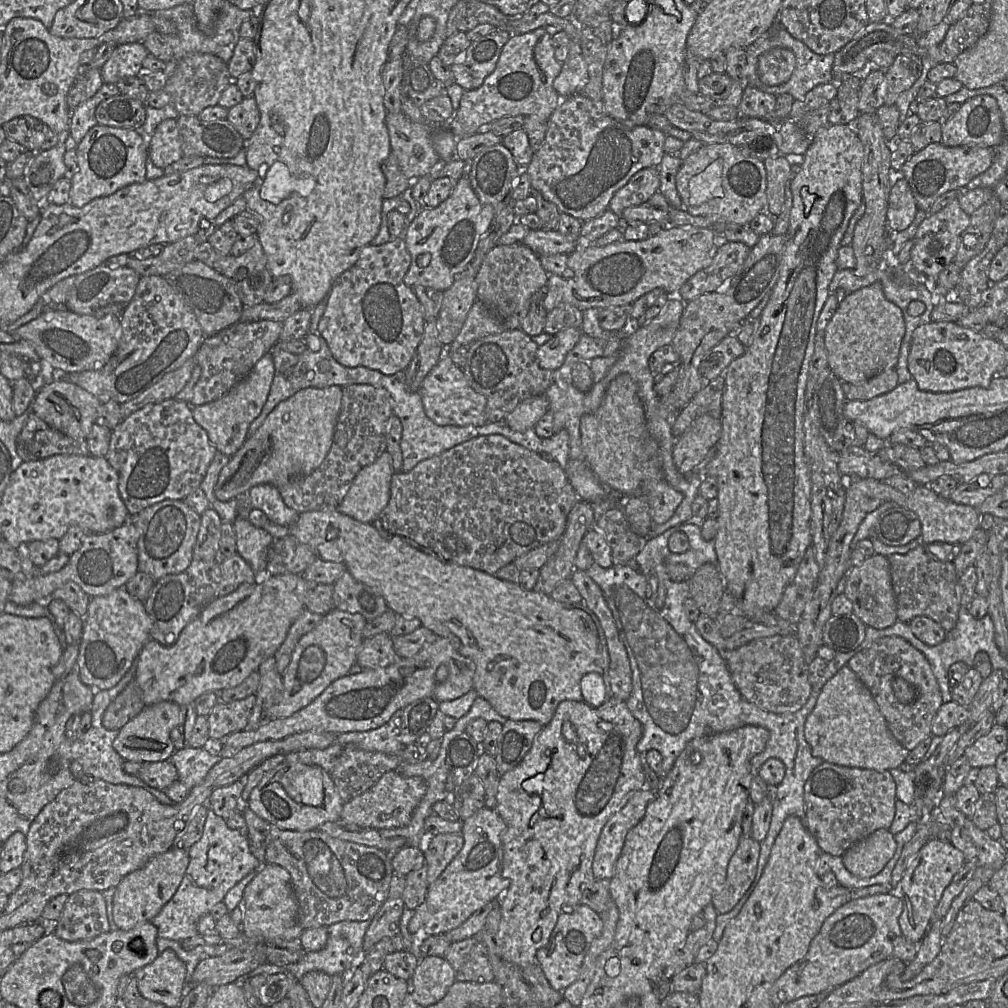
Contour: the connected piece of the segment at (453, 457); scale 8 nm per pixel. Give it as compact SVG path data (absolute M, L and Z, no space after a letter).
M487 435L423 460L409 472L394 472L389 502L373 526L384 538L404 537L431 549L447 563L496 574L517 557L560 539L568 515L578 501L565 471L556 461L546 461L501 435Z

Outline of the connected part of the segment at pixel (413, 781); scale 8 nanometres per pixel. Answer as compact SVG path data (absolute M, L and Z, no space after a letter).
M396 770L382 775L366 792L343 805L340 819L364 828L376 830L400 828L409 824L413 811L427 791L427 784L420 776L404 777Z

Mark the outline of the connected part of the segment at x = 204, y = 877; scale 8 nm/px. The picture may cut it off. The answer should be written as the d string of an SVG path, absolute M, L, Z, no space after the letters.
M211 809L208 810L201 838L188 850L189 864L183 875L181 883L172 898L162 907L160 912L150 921L157 928L157 949L159 953L166 949L172 949L186 965L186 984L190 983L191 977L199 962L205 958L202 946L197 946L186 951L181 946L182 941L198 935L197 923L201 916L207 915L210 909L223 901L227 892L240 880L253 871L258 871L263 865L249 849L249 838L242 835L238 830L228 828L225 820L216 815Z

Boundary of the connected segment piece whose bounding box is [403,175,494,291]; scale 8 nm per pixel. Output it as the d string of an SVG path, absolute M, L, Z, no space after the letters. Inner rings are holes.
M467 175L454 183L450 196L435 208L424 207L404 229L404 242L411 256L411 264L404 276L409 287L422 285L445 291L473 260L478 243L488 231L494 218L491 205L482 203L474 192ZM429 253L430 262L425 267L417 264L420 254Z

